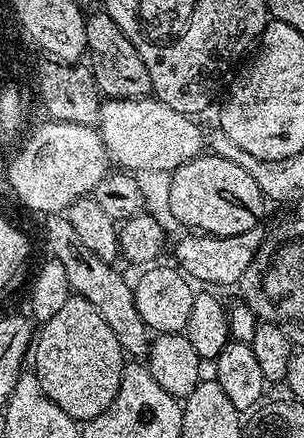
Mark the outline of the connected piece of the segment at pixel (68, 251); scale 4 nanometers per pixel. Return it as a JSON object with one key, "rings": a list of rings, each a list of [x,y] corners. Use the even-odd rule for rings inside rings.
{"rings":[[[51,213],[47,219],[47,247],[50,258],[61,261],[65,265],[65,273],[69,273],[69,285],[72,292],[78,298],[89,301],[105,317],[109,329],[117,333],[119,344],[124,352],[131,357],[143,357],[150,352],[153,335],[147,327],[145,321],[141,319],[141,313],[137,311],[137,301],[132,284],[127,283],[127,279],[118,271],[118,266],[101,261],[97,253],[92,253],[77,237],[77,232],[73,230],[73,225],[69,225],[66,214]],[[143,355],[143,356],[139,356]]]}

